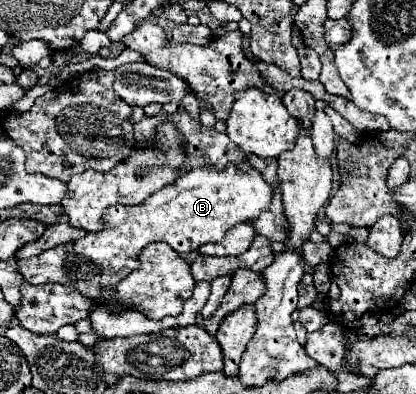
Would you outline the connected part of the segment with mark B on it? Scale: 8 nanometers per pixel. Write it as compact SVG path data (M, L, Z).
M233 164L225 166L223 170L219 166L201 166L201 168L185 172L177 182L173 182L173 186L165 186L165 188L153 192L141 204L135 204L135 206L123 206L123 204L109 206L103 214L103 218L105 218L105 228L103 230L99 230L95 234L89 232L85 238L79 238L75 242L69 242L69 244L55 246L55 248L45 250L43 254L33 256L29 260L17 260L17 270L23 274L23 278L27 282L59 282L63 286L77 288L83 296L87 296L93 302L93 308L89 312L91 328L99 336L105 336L105 338L125 336L125 338L129 338L129 336L139 336L139 334L161 332L165 328L175 328L175 326L185 328L185 326L195 324L197 314L205 306L211 291L209 282L197 282L195 292L185 302L183 312L177 318L163 318L163 320L149 320L145 314L141 314L137 310L125 308L121 304L107 304L107 300L103 298L103 288L115 288L117 282L121 282L121 278L125 278L127 274L137 270L139 268L139 252L145 246L149 246L153 242L167 242L175 252L187 254L187 252L197 250L201 244L221 242L225 232L231 230L233 226L259 218L259 214L269 208L271 200L273 200L273 188L263 180L263 174L255 168L245 172L245 170L239 170Z

